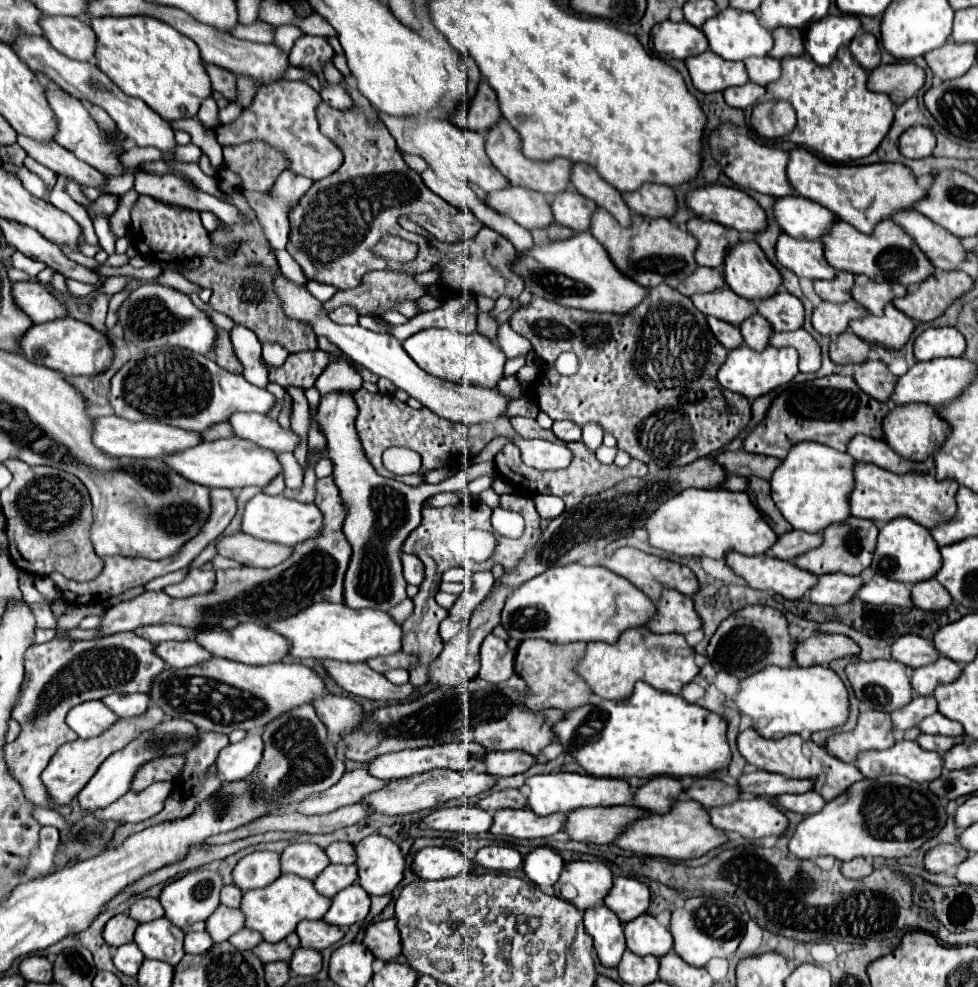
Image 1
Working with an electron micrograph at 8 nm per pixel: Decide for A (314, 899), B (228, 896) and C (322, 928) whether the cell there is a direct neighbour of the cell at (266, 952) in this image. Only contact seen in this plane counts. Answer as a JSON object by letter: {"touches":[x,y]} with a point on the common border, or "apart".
{"A":{"touches":[279,941]},"B":"apart","C":{"touches":[298,938]}}

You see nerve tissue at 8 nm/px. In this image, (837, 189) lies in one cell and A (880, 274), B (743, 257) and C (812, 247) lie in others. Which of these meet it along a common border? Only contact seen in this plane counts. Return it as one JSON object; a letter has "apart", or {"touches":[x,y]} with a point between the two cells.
{"A":{"touches":[858,229]},"B":"apart","C":"apart"}

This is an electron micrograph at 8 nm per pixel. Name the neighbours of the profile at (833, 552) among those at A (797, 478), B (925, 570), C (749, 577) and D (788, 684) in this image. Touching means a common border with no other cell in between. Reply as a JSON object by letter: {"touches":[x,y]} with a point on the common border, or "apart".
{"A":{"touches":[834,523]},"B":{"touches":[875,546]},"C":{"touches":[804,569]},"D":"apart"}

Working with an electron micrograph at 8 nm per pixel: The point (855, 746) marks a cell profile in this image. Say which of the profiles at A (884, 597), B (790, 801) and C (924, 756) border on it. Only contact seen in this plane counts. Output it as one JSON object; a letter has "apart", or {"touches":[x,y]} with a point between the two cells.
{"A":"apart","B":"apart","C":{"touches":[875,749]}}

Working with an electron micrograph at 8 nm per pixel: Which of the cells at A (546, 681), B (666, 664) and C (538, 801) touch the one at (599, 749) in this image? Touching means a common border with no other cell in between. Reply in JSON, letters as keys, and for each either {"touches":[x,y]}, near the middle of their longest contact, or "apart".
{"A":{"touches":[576,707]},"B":{"touches":[633,688]},"C":{"touches":[606,776]}}

